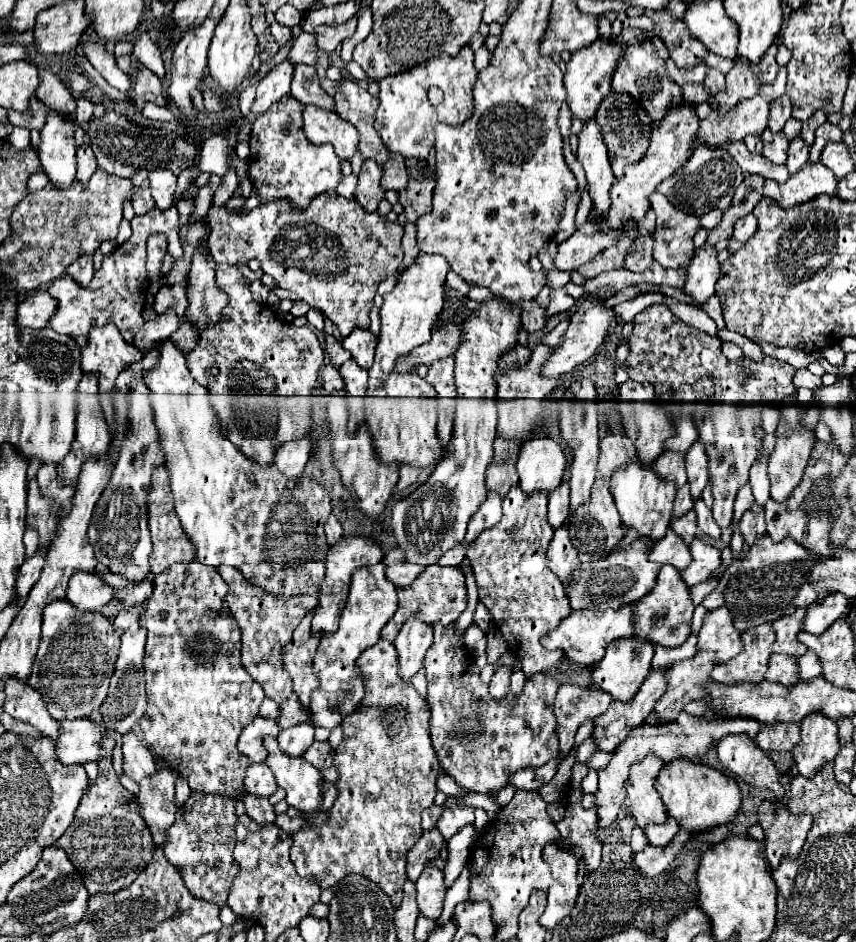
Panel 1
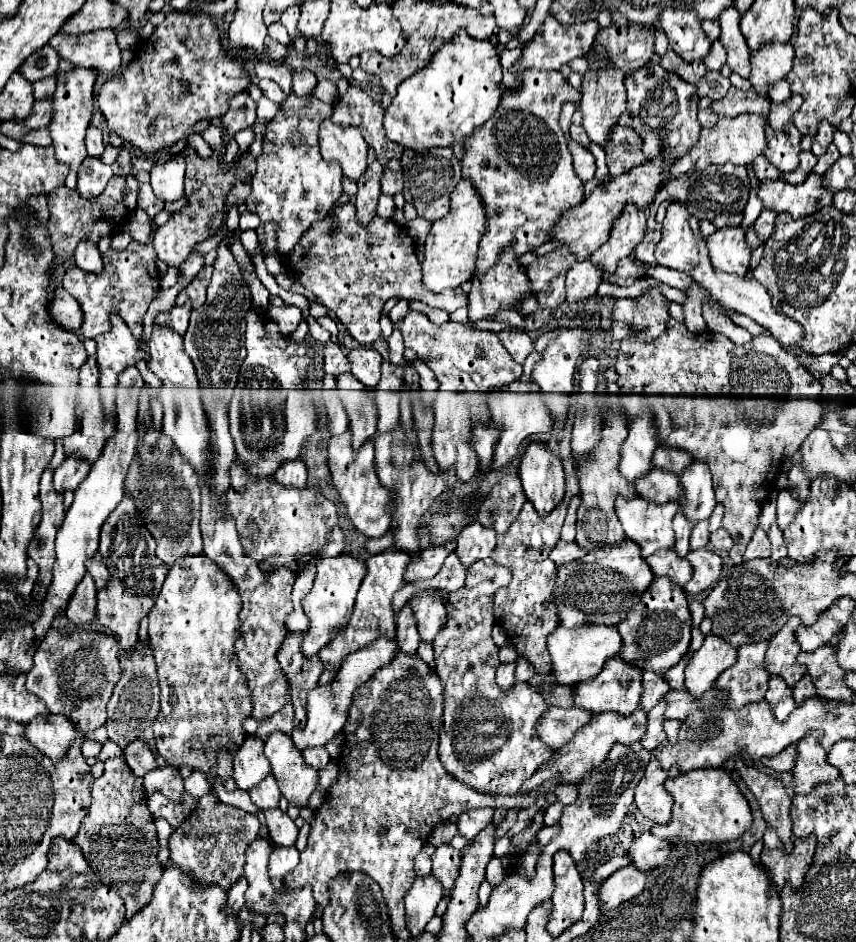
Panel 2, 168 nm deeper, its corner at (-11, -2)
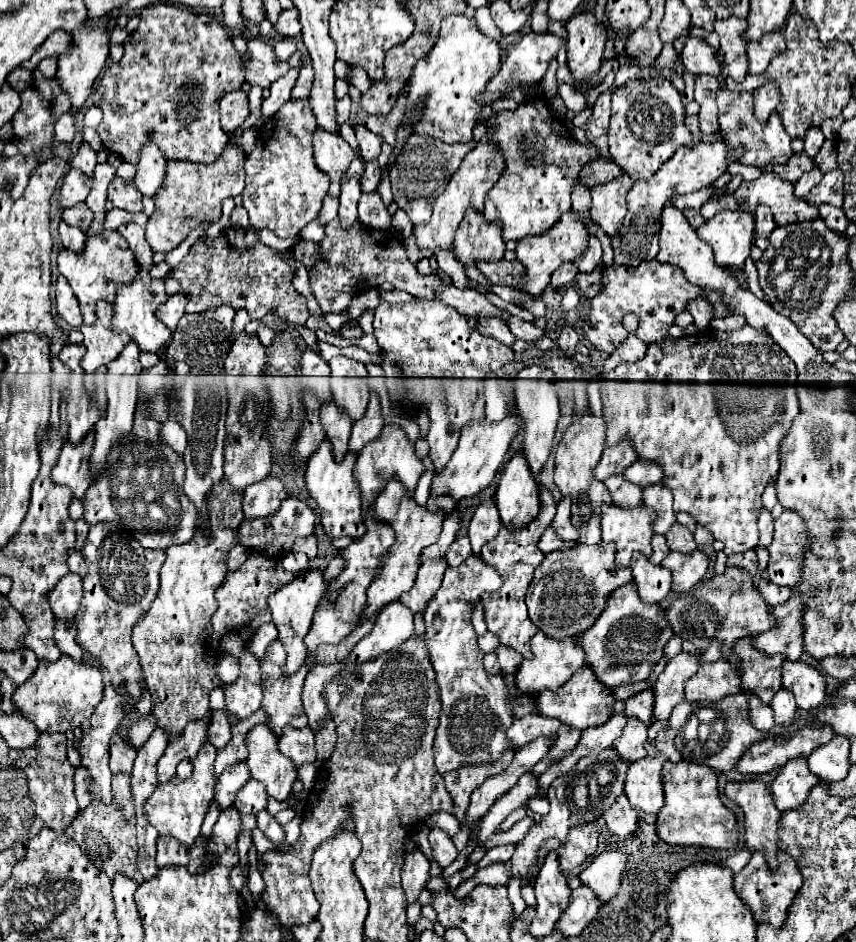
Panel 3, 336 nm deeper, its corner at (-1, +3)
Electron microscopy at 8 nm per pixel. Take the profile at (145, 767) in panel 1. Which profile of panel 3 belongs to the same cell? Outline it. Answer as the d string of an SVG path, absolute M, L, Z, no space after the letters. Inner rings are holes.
M121 735L111 737L111 771L113 773L131 773L133 771L133 761L137 757L137 751L127 745L127 741Z

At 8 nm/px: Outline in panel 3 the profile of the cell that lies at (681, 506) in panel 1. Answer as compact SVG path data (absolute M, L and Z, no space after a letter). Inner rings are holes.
M653 535L651 547L653 547L653 553L651 553L649 561L651 561L651 563L655 563L655 565L659 565L659 563L663 561L663 557L667 557L667 553L669 553L667 537L665 537L665 535Z

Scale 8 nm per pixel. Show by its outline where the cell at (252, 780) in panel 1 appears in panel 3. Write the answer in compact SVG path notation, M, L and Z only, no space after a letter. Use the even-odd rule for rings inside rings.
M249 779L245 783L245 787L237 793L233 807L239 813L259 813L267 807L267 791L263 789L263 785L259 785L259 781Z

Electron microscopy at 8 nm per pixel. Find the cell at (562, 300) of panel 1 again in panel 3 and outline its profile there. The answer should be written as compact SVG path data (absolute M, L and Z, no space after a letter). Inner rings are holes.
M591 235L591 237L589 237L589 247L587 247L587 251L585 251L581 257L577 257L573 263L575 263L575 267L579 269L579 273L589 273L589 271L593 271L595 265L601 263L601 243L599 243L599 239Z

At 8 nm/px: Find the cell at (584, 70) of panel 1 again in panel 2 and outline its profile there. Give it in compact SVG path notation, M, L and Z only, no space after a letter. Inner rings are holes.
M611 24L607 28L599 28L595 44L605 46L613 66L629 74L639 70L651 60L655 34L647 32L643 26Z

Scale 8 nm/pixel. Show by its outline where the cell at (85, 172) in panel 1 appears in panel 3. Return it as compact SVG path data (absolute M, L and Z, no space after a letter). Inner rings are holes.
M71 169L67 173L67 177L63 179L61 209L83 203L89 195L91 187L93 187L93 177L85 177L85 173L79 173L79 169Z

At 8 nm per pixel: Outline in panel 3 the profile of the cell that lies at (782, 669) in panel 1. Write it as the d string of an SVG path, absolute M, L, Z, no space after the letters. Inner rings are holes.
M749 697L749 705L751 705L751 721L755 729L767 731L771 729L771 725L775 725L771 705L759 705L759 697Z

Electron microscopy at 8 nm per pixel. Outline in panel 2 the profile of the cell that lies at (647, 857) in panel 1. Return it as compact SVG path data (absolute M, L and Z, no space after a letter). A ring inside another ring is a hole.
M625 866L611 874L599 890L599 914L603 916L609 910L615 910L619 904L637 896L645 888L647 876L649 874L637 874L637 870L631 870L631 866Z

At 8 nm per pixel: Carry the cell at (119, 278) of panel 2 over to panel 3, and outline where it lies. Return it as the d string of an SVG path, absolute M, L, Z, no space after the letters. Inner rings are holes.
M103 231L101 235L87 237L85 251L79 255L63 249L57 259L57 269L69 281L75 297L79 299L85 325L95 323L95 303L97 301L105 299L107 303L113 303L117 297L117 287L129 285L139 273L135 255L131 253L127 241L117 231Z

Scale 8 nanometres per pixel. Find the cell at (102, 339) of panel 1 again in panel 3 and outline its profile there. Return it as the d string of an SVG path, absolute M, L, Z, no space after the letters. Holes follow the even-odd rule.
M107 301L97 303L97 323L81 325L81 333L85 337L83 345L87 347L85 357L81 359L81 367L87 373L95 373L101 365L111 363L125 347L127 339L111 329L113 307Z

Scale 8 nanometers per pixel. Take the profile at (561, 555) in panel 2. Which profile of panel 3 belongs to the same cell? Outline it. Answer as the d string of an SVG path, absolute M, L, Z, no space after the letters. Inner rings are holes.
M551 527L543 533L543 537L541 537L541 541L539 541L539 549L541 549L543 553L551 553L551 551L557 551L557 549L569 549L569 547L573 547L573 541L563 541L563 539L559 539Z

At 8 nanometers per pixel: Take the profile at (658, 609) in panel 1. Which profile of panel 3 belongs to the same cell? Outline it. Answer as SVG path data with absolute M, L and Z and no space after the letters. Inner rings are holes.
M635 581L615 589L607 607L591 629L579 635L579 645L587 653L587 665L595 669L601 683L609 687L633 685L651 675L653 665L663 657L663 649L673 637L673 627L659 605L639 601Z

